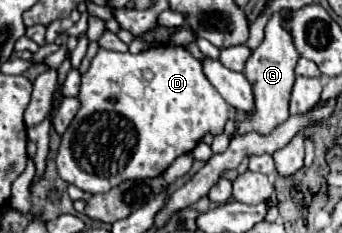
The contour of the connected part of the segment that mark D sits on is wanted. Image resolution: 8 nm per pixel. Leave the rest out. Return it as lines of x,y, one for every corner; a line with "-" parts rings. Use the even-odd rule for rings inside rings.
160,44
138,54
120,54
100,48
92,58
88,72
82,74
80,102
82,108
70,122
68,130
62,134
62,144
56,162
60,178
68,184
78,186
86,194
108,192
110,188
126,180
144,180
160,176
178,156
192,152
206,132
212,132
214,136
222,134
226,120
232,120
236,114
236,108
230,108
230,104
226,104
218,90
210,84
202,70
202,64
184,46
174,44
-
126,74
142,78
146,86
144,98
132,100
128,94
122,92
122,78
-
112,96
118,100
116,104
110,102

